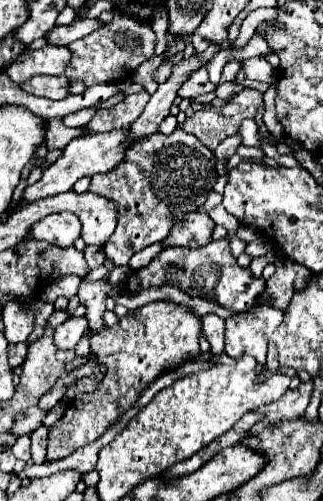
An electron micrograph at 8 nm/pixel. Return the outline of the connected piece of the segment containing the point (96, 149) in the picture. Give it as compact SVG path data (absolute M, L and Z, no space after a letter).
M112 130L112 132L104 132L104 134L88 134L88 136L74 138L62 150L62 156L44 170L42 178L36 184L26 186L26 190L22 194L22 200L32 202L32 200L38 200L38 198L68 192L68 190L72 190L74 182L80 180L82 176L94 176L98 172L110 172L124 158L124 150L120 148L120 144L126 140L126 136L128 136L128 130Z

